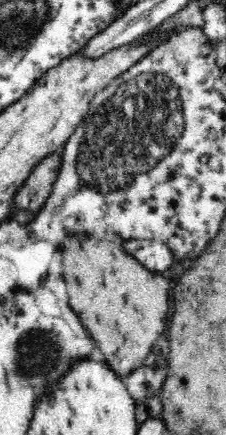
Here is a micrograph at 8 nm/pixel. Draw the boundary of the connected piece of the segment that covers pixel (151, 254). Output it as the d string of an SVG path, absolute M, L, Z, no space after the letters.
M159 239L127 241L123 247L151 271L162 273L175 261L169 244Z

